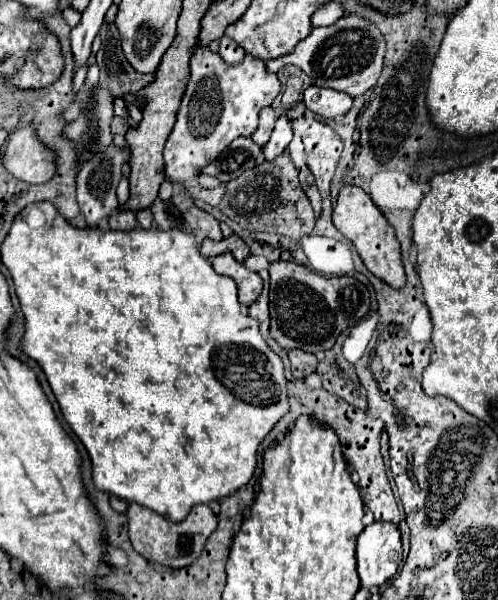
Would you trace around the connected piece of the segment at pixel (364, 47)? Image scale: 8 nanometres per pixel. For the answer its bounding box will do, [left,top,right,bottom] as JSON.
[265,16,385,98]

